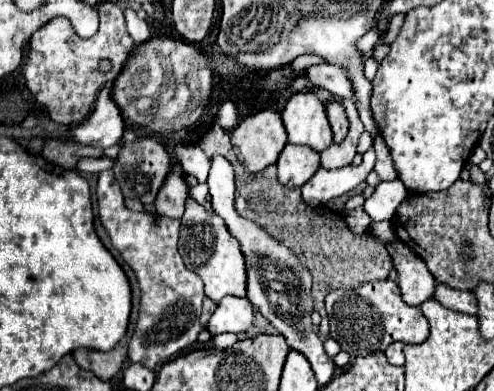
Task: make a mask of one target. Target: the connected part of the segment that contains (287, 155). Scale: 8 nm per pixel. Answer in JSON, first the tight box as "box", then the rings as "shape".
{"box":[277,145,319,187],"shape":[[[285,145],[277,159],[277,179],[287,187],[305,185],[319,169],[319,153],[303,145]]]}

